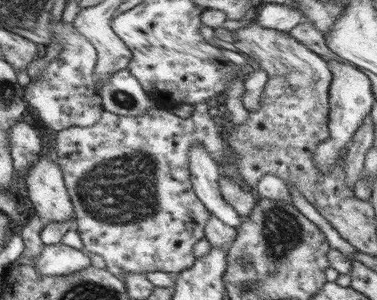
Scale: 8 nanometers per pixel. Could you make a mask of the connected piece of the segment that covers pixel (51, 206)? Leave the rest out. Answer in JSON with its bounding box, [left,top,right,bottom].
[25,155,74,223]

